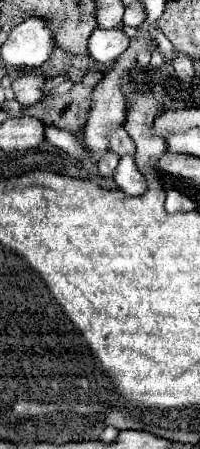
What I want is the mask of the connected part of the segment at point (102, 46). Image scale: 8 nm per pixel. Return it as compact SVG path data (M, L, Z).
M95 28L89 38L89 54L101 64L117 60L127 50L127 46L129 38L121 28L111 28L111 30Z

